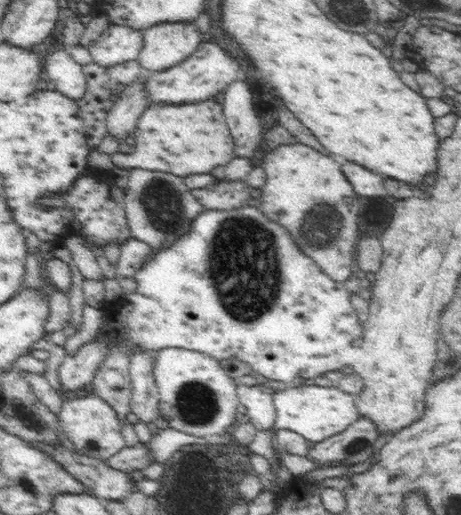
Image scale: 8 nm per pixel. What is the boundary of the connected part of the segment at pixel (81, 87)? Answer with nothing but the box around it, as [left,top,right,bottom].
[43,49,87,102]

